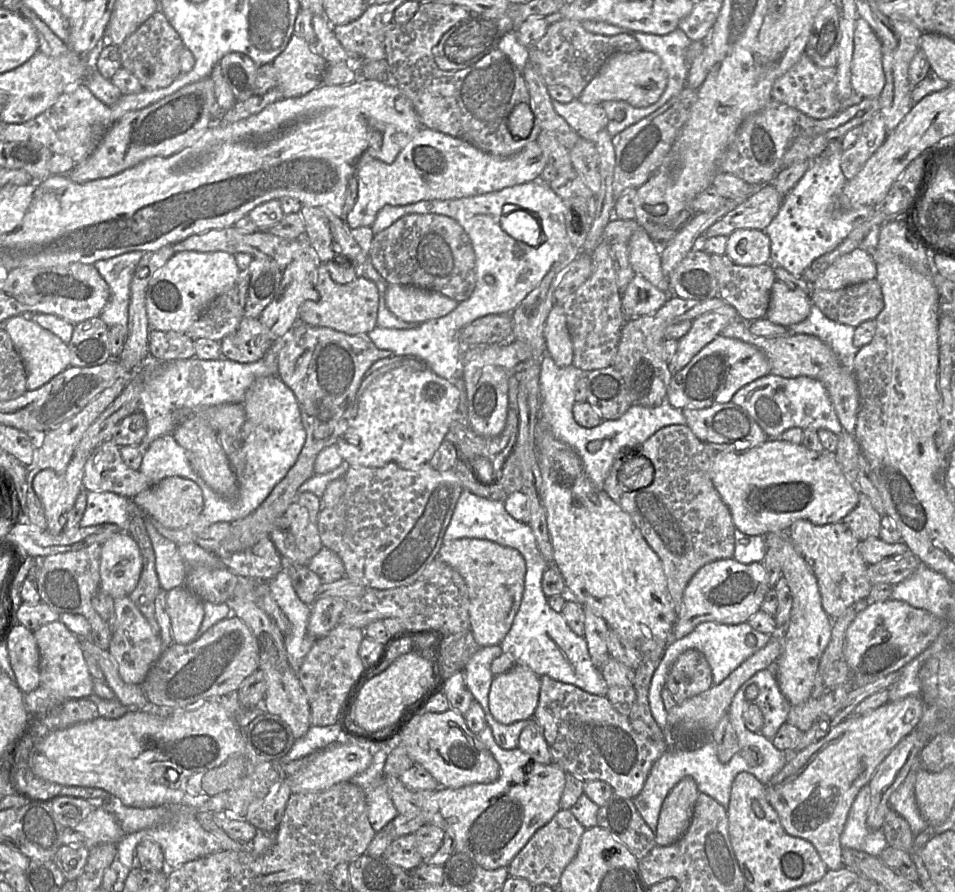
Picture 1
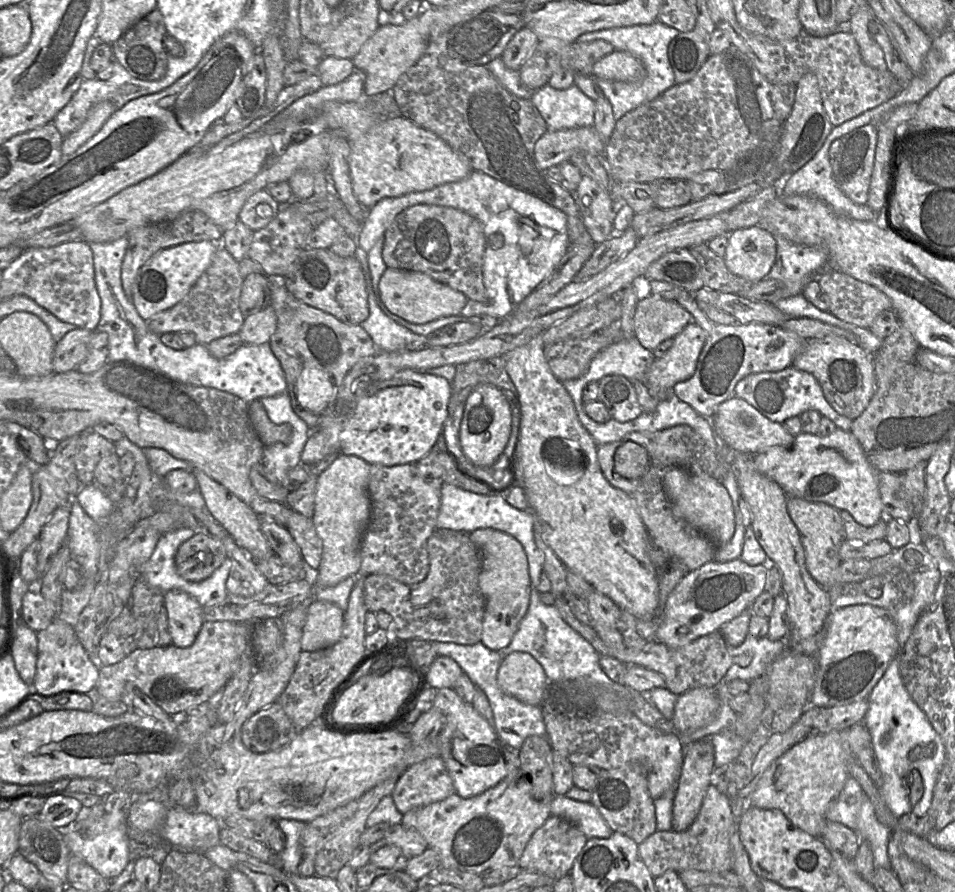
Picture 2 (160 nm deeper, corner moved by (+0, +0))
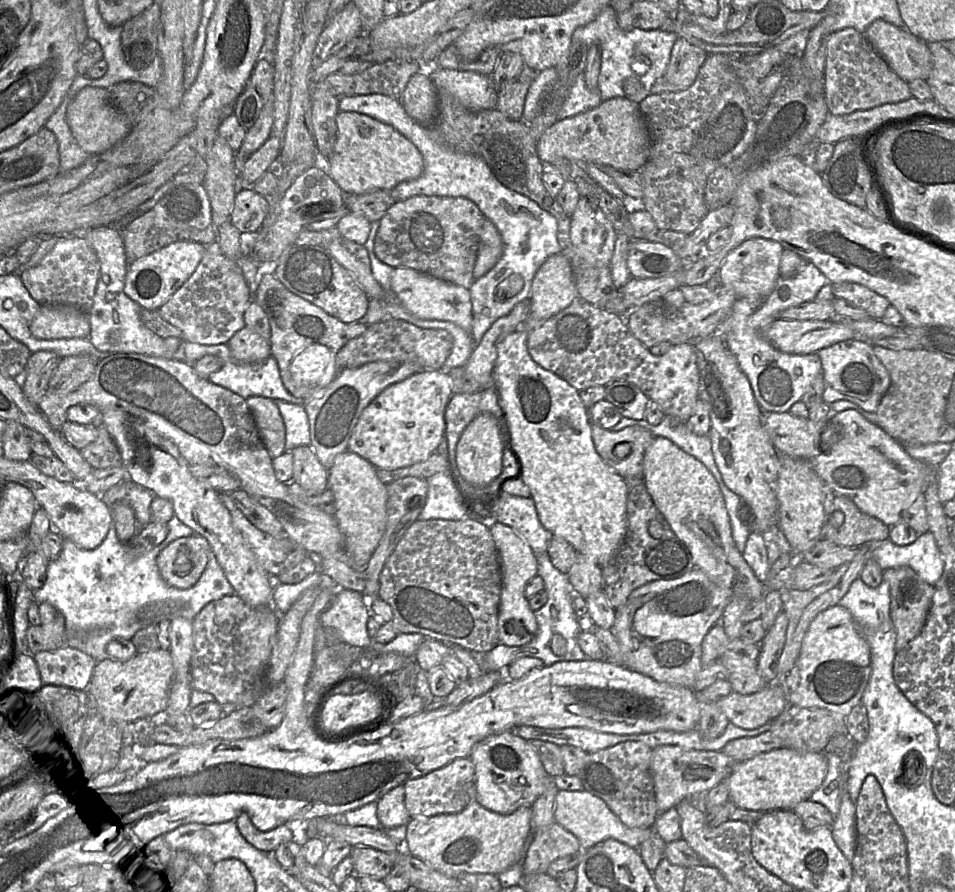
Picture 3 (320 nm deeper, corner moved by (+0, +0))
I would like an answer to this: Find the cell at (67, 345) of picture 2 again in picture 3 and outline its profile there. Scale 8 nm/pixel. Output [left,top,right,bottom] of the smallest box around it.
[21,351,61,407]

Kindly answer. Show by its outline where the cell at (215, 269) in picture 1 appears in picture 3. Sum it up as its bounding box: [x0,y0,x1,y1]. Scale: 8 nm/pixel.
[124,240,206,310]

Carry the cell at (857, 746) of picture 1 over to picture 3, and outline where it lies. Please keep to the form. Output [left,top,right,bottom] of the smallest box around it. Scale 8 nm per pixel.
[723,748,827,812]

